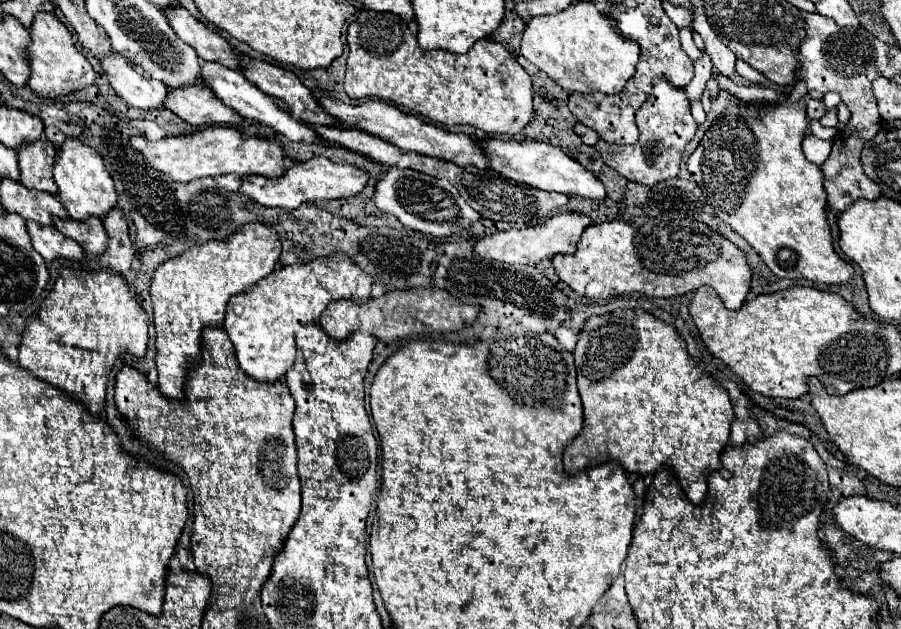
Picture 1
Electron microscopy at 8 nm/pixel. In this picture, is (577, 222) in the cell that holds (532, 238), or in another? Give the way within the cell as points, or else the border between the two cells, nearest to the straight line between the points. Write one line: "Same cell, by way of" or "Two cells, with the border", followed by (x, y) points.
Same cell, by way of (555, 239)

